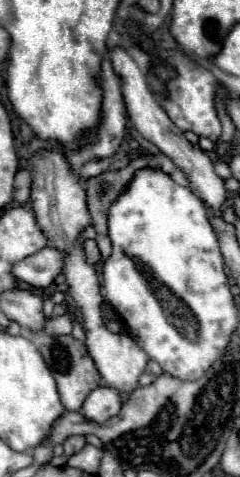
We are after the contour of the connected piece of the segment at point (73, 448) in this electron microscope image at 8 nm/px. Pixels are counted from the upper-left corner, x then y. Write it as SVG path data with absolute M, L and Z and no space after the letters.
M81 435L69 437L69 439L65 439L65 443L63 443L63 447L65 447L65 455L67 455L67 457L71 457L71 455L79 453L79 451L81 451L85 445L87 445L85 437L81 437Z

